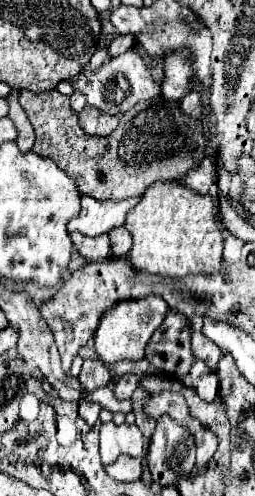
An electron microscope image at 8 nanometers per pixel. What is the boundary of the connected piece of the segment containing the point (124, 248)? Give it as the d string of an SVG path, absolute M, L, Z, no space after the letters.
M117 227L109 233L109 239L111 239L111 255L113 257L127 257L127 253L131 249L129 231L125 231L125 227Z

